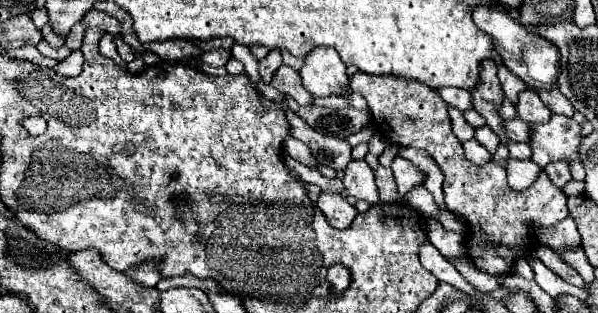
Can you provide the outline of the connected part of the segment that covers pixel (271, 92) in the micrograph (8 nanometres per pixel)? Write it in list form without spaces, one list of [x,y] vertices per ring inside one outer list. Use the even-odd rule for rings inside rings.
[[[262,79],[258,82],[258,91],[262,94],[262,96],[271,101],[280,99],[285,101],[285,97],[282,93],[280,93],[276,88],[272,87],[270,84],[264,84]]]

